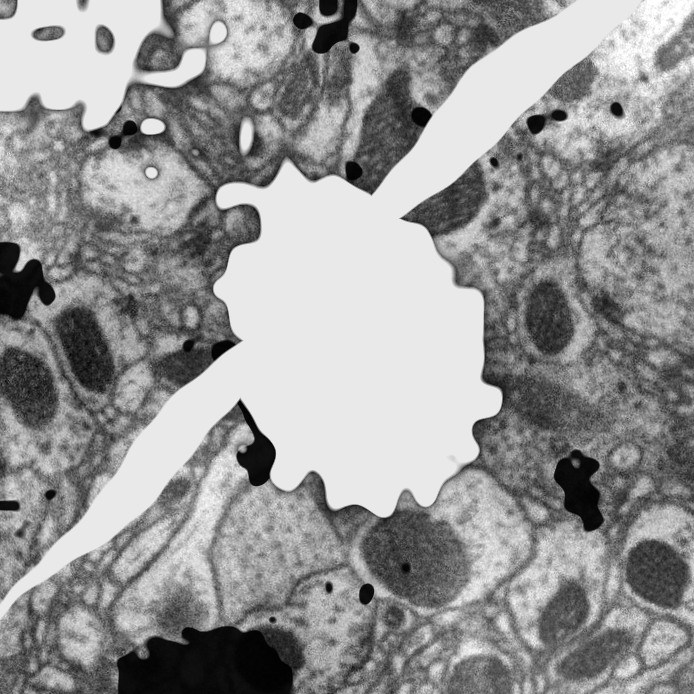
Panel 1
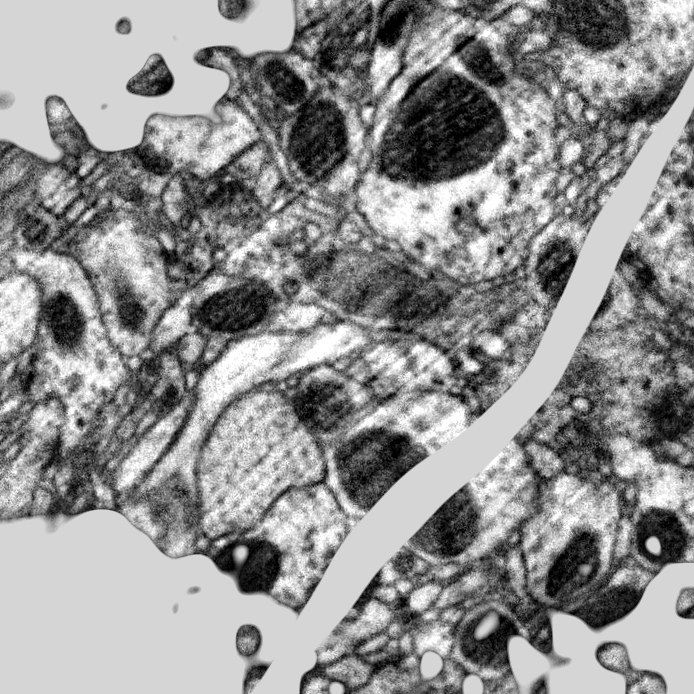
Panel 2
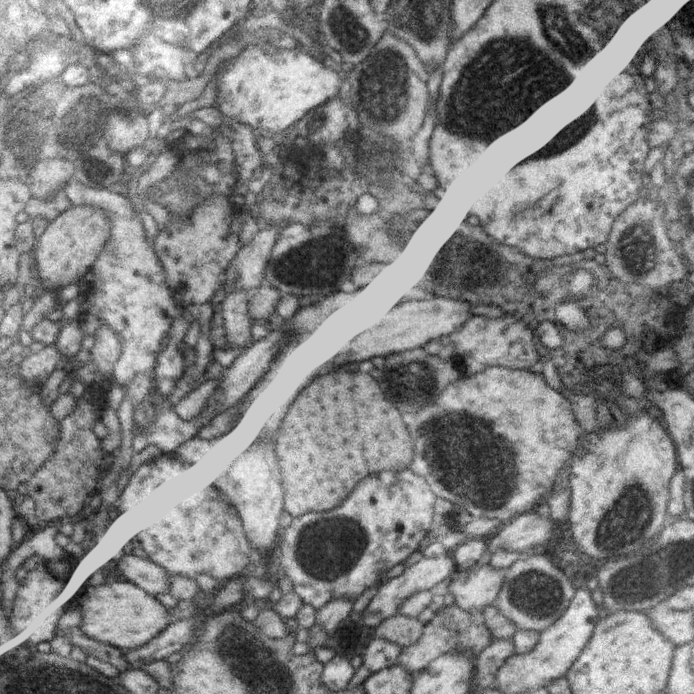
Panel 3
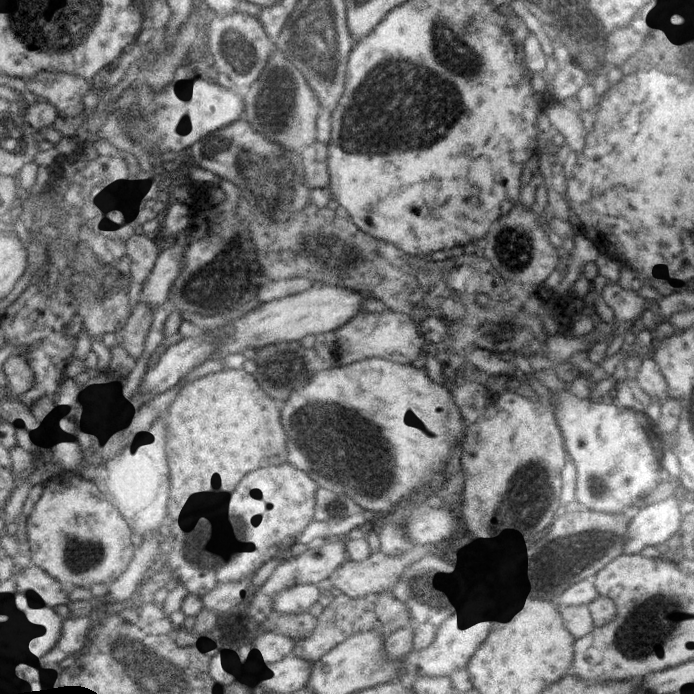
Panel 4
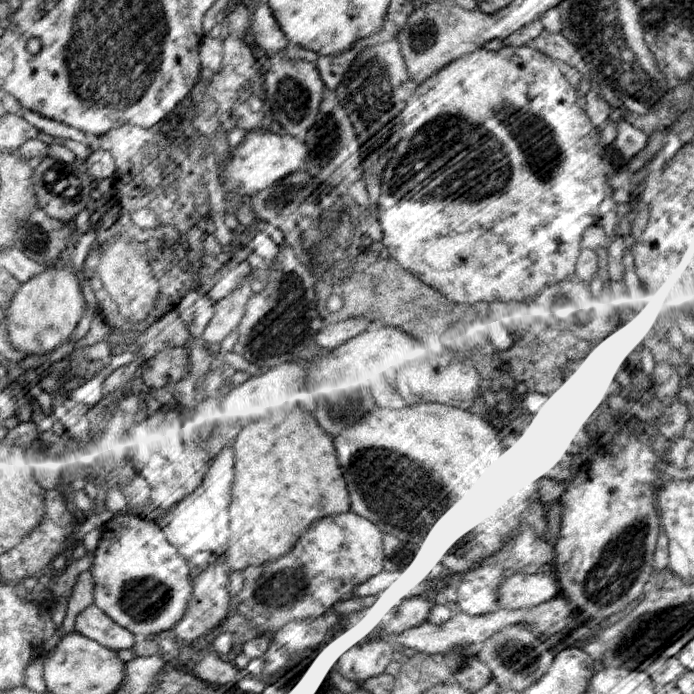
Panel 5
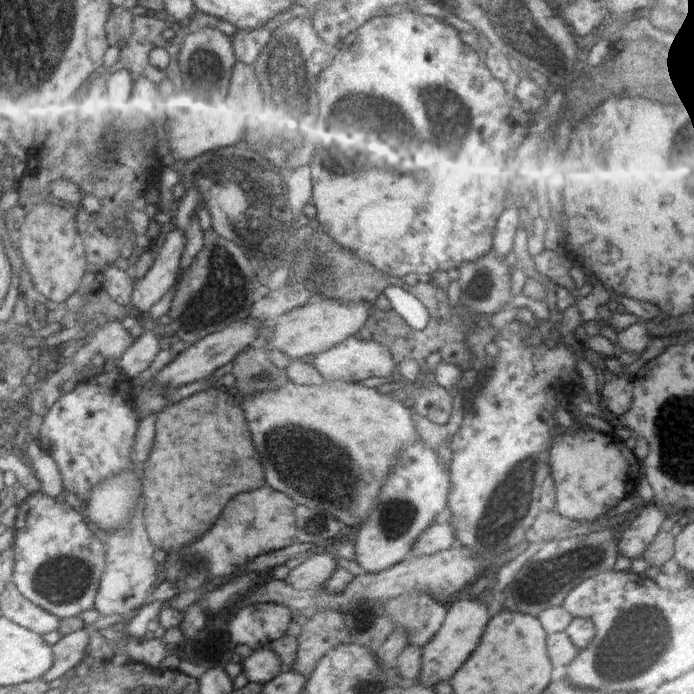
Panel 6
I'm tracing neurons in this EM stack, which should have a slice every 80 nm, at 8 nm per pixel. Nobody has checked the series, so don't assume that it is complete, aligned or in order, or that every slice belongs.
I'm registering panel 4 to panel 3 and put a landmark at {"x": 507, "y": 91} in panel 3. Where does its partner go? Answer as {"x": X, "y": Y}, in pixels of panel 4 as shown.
{"x": 399, "y": 106}

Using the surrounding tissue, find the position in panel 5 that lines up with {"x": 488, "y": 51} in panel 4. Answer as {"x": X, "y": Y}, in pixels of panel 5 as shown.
{"x": 551, "y": 110}

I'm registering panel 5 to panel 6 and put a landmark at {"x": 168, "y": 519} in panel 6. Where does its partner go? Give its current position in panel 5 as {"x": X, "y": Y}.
{"x": 251, "y": 541}

